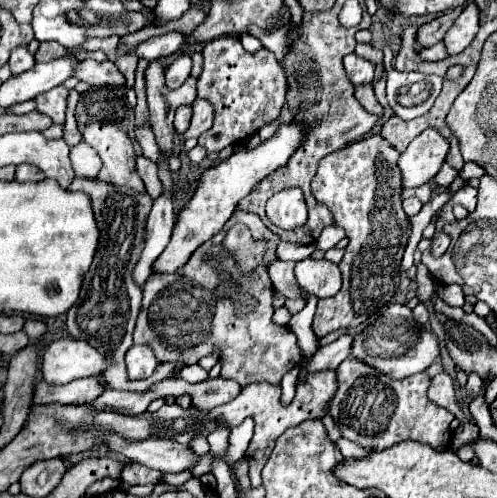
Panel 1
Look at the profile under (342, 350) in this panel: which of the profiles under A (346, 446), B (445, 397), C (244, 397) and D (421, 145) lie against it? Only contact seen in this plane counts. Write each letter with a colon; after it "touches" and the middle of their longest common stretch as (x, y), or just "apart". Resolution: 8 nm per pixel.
A: apart
B: apart
C: touches (320, 369)
D: apart

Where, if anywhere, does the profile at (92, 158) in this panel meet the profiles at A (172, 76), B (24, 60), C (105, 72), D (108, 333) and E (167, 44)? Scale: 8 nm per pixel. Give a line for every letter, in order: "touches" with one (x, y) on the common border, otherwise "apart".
A: apart
B: apart
C: apart
D: touches (85, 177)
E: apart

